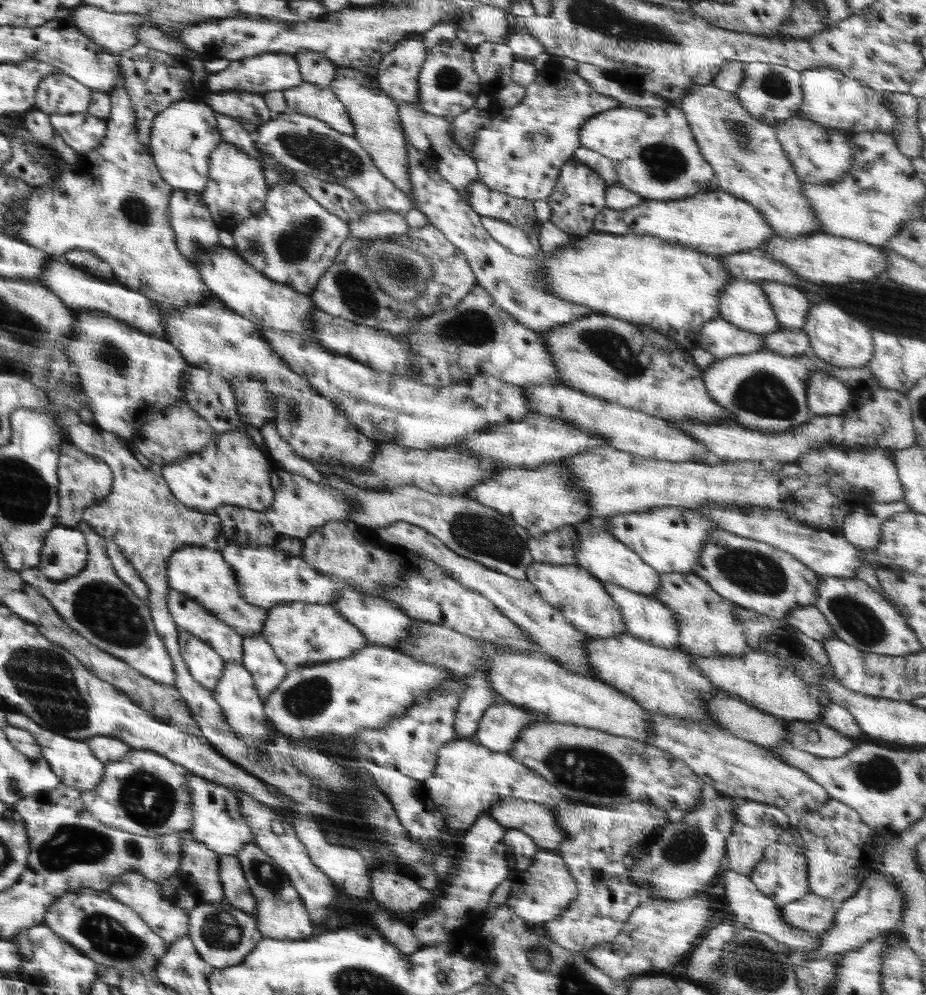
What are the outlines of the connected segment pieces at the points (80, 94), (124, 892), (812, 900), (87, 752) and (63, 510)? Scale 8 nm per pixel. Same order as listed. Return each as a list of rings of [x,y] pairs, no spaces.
[[[62,71],[44,77],[35,94],[34,108],[48,116],[52,113],[68,114],[86,112],[92,102],[93,89],[74,80]]]
[[[138,872],[122,875],[116,883],[110,883],[109,893],[117,897],[122,904],[129,905],[145,920],[145,923],[154,931],[154,934],[162,937],[162,940],[169,943],[182,938],[189,932],[189,913],[173,900],[164,900],[160,894],[160,883],[140,875]]]
[[[808,893],[800,900],[782,907],[782,917],[794,929],[810,932],[821,937],[834,926],[837,904],[814,893]]]
[[[10,712],[6,716],[6,722],[15,728],[22,728],[34,736],[36,743],[40,746],[41,757],[48,761],[53,771],[61,777],[61,785],[74,788],[80,793],[94,792],[96,788],[100,787],[101,781],[105,778],[105,764],[98,760],[86,741],[73,740],[60,733],[54,733],[20,712]]]
[[[62,442],[60,446],[60,515],[59,523],[66,527],[82,526],[81,515],[85,508],[100,503],[113,488],[113,470],[105,461],[86,455],[72,444]]]

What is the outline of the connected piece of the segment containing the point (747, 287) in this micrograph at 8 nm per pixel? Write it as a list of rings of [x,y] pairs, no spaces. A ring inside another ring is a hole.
[[[733,279],[719,297],[720,317],[744,330],[764,336],[781,329],[762,285]]]

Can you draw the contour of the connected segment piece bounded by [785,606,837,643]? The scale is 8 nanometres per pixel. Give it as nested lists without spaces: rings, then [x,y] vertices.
[[[806,606],[802,608],[794,608],[790,610],[785,617],[790,627],[797,628],[814,640],[822,643],[822,640],[830,640],[836,638],[834,629],[830,627],[830,623],[826,617],[814,606]]]

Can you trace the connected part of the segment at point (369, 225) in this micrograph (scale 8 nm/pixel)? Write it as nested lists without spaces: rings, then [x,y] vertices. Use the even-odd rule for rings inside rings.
[[[394,211],[368,212],[357,221],[348,221],[351,237],[360,239],[400,237],[411,229],[404,214]]]

